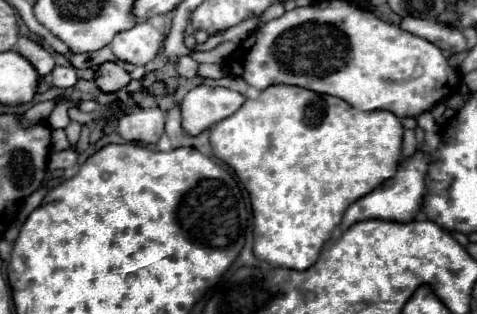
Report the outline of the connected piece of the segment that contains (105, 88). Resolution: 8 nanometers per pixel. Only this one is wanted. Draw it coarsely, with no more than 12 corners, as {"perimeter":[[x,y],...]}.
{"perimeter":[[104,62],[96,72],[102,92],[118,92],[130,74],[116,62]]}

